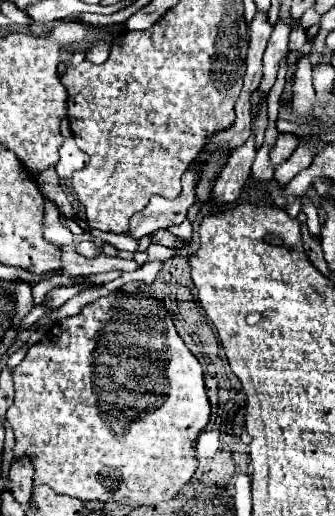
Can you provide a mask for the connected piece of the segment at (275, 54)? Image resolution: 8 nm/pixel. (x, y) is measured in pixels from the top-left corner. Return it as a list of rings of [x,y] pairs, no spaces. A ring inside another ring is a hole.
[[[279,20],[273,28],[273,34],[269,38],[269,44],[267,44],[267,50],[263,56],[263,80],[259,84],[259,92],[261,92],[263,100],[267,100],[267,94],[277,80],[281,60],[289,54],[287,42],[289,42],[289,26]]]

